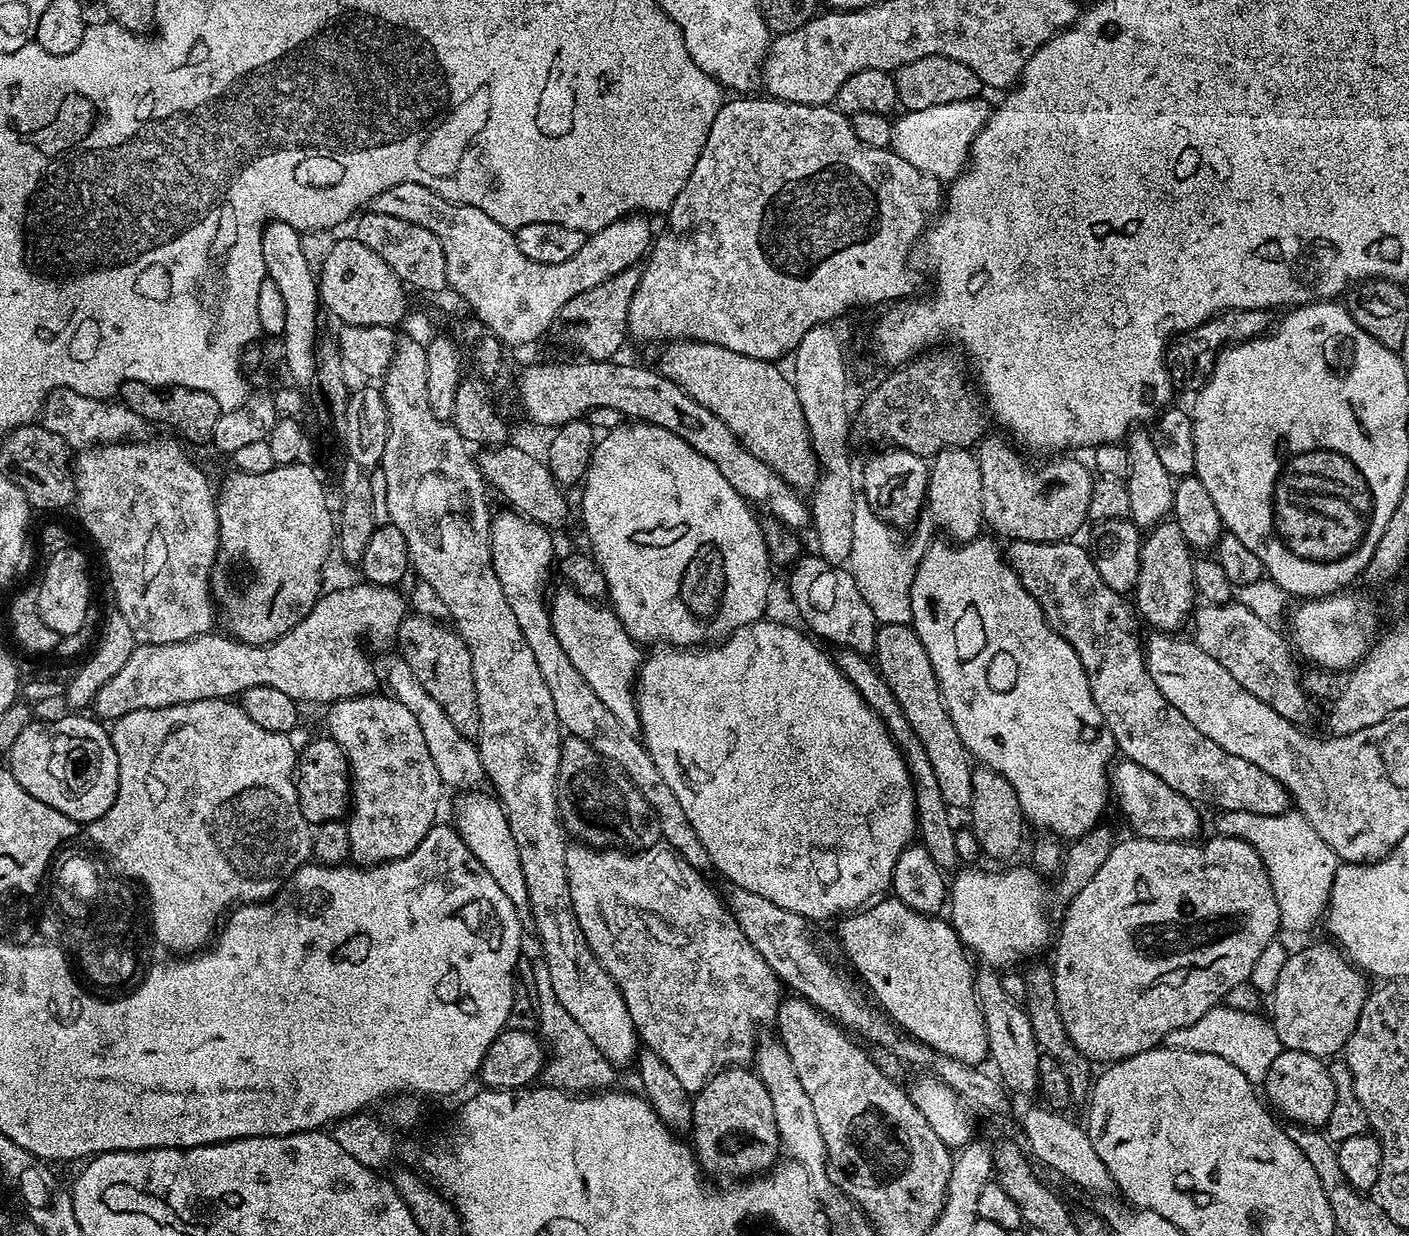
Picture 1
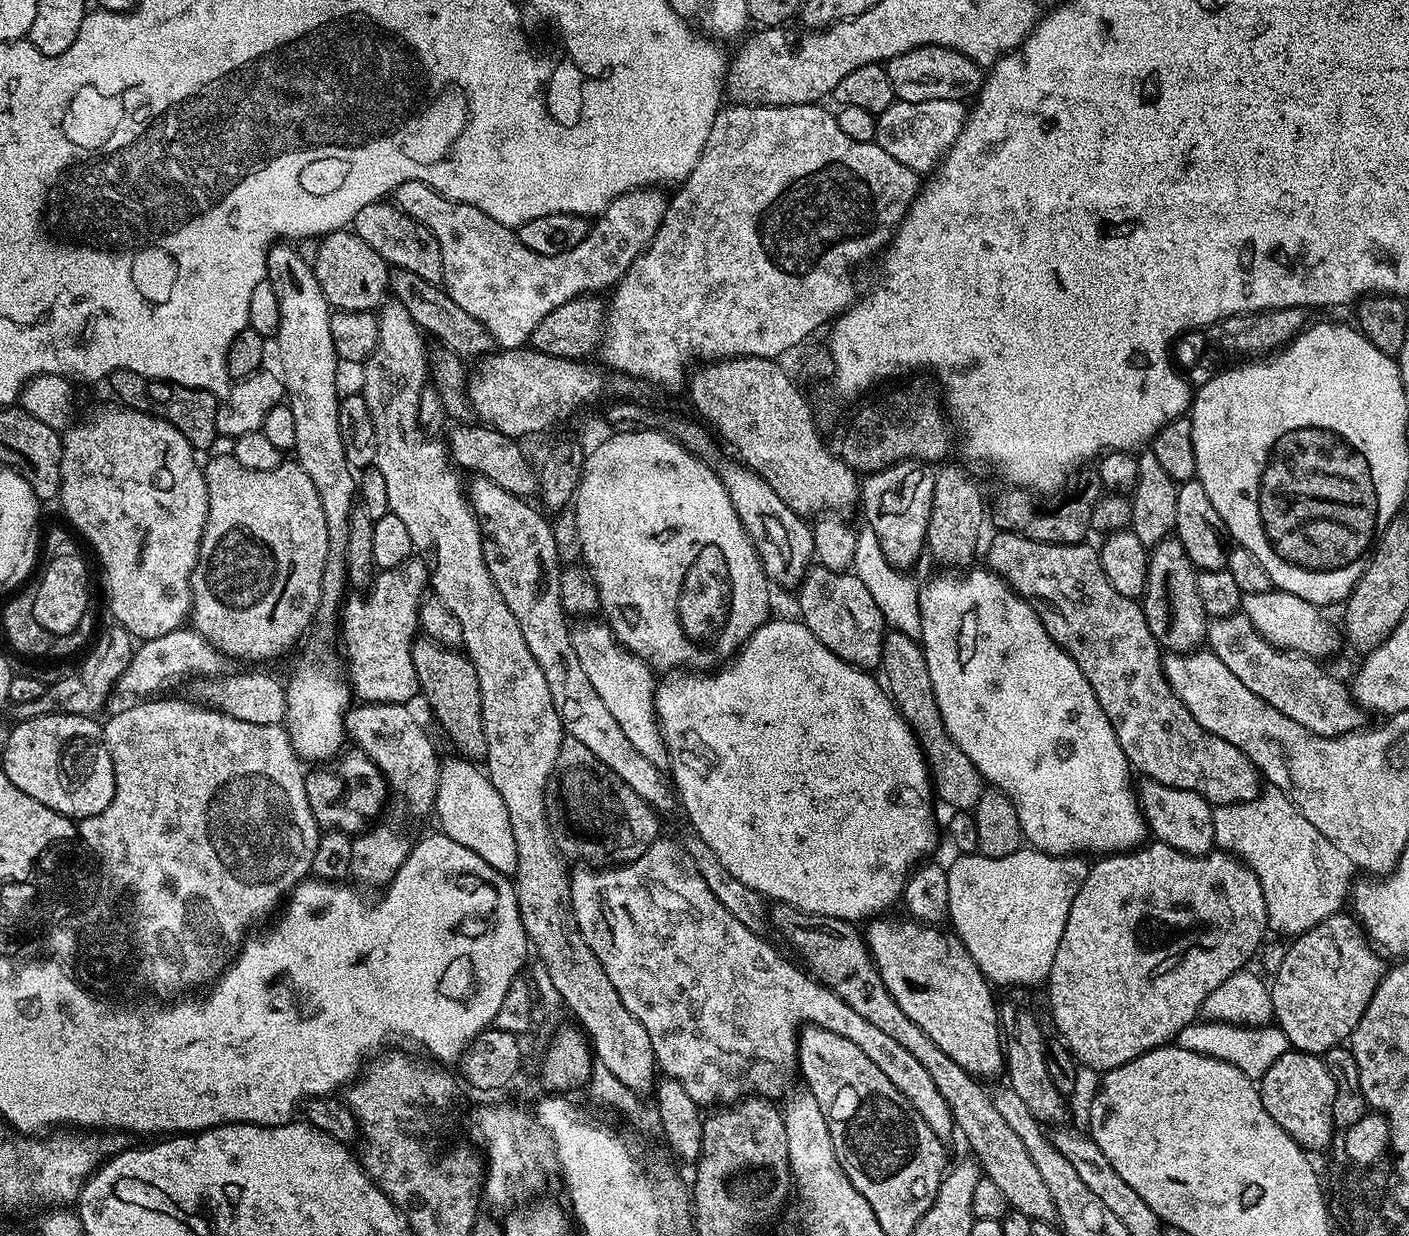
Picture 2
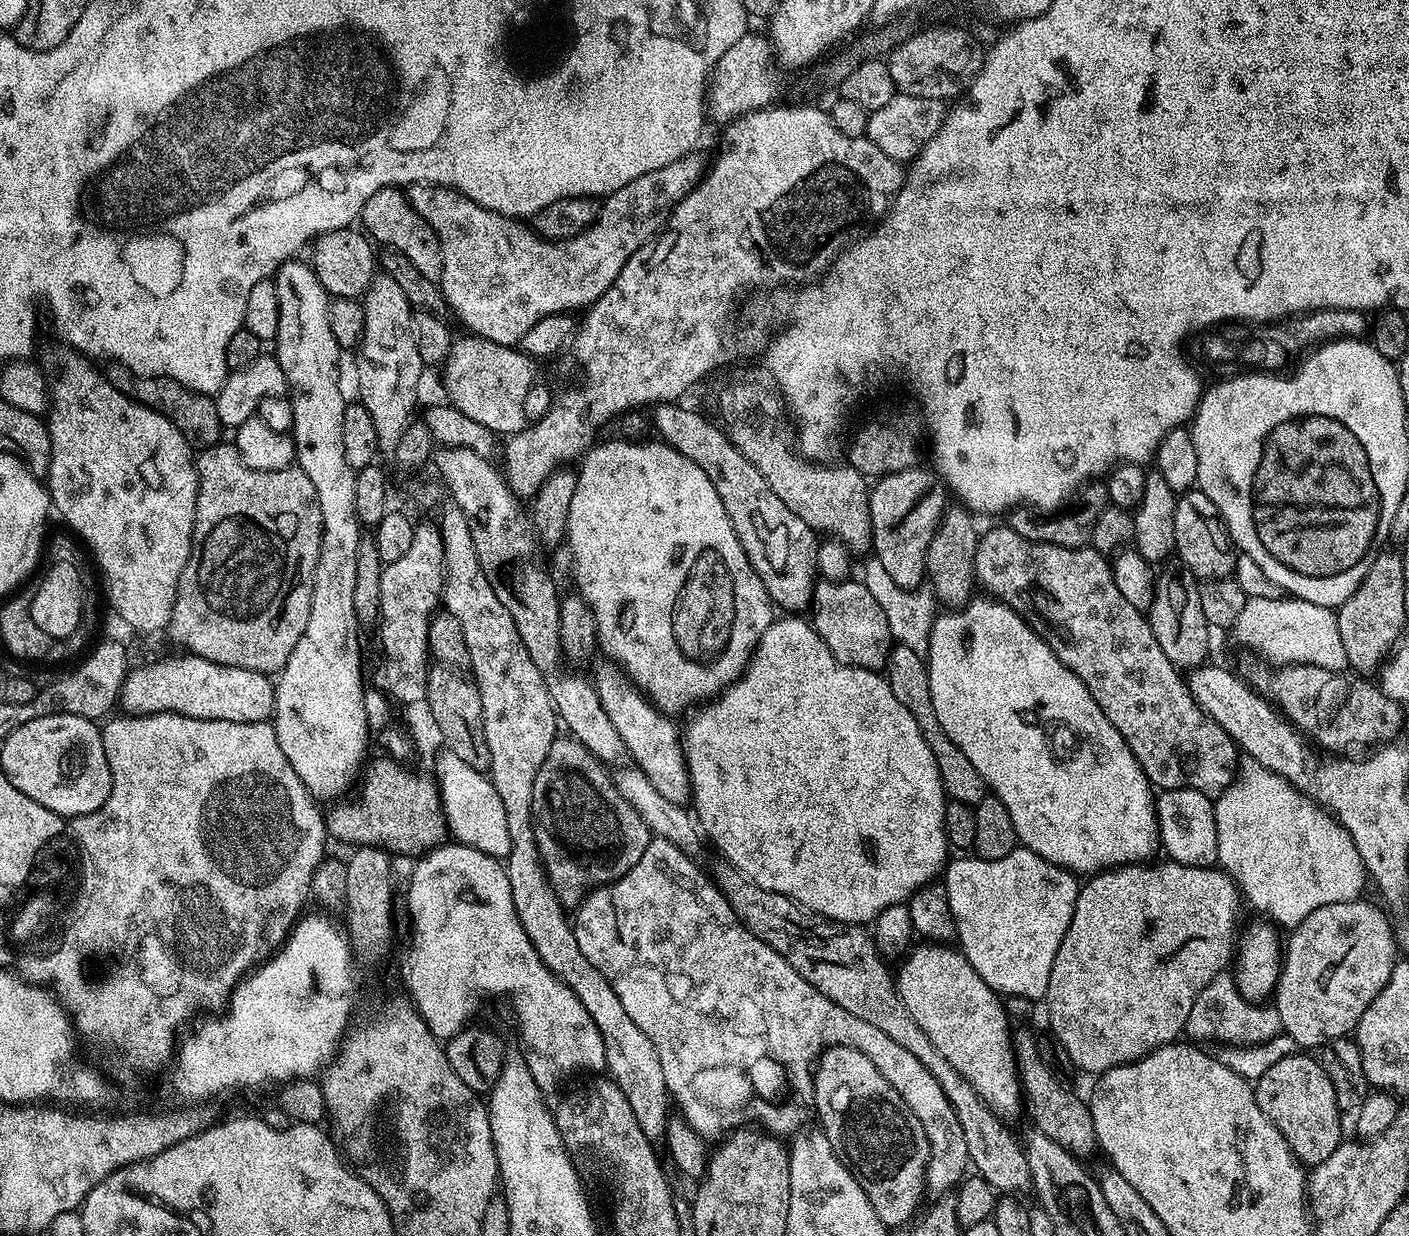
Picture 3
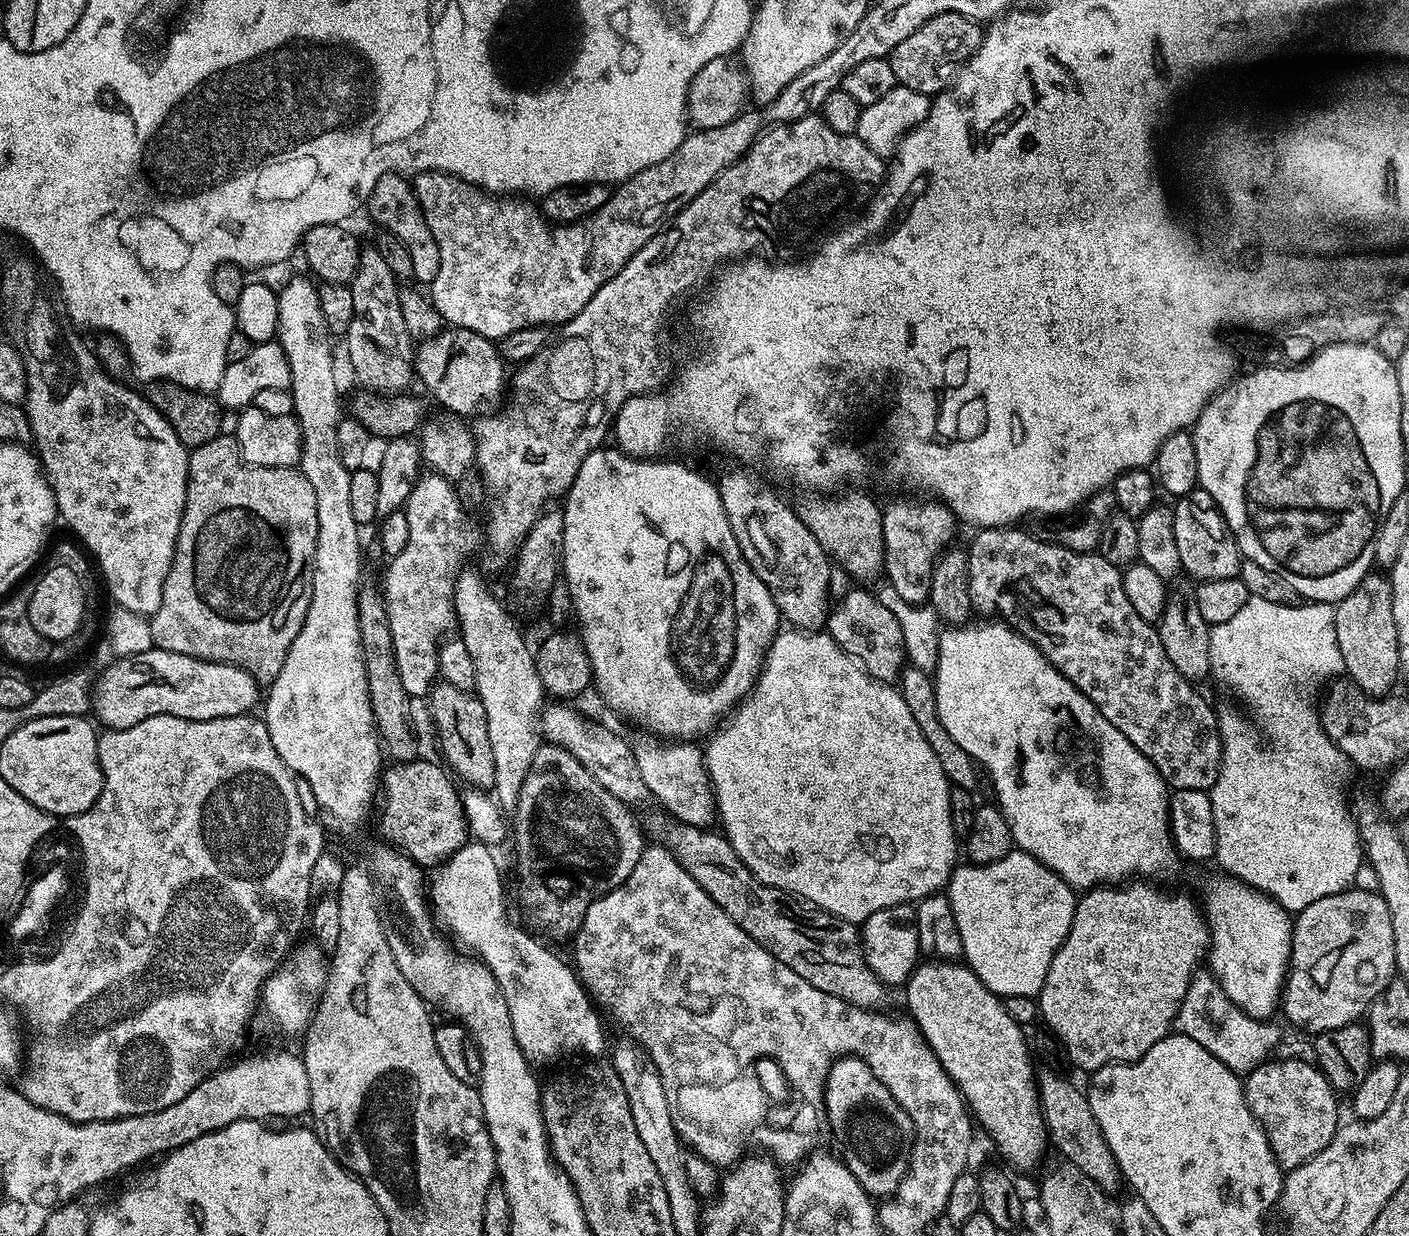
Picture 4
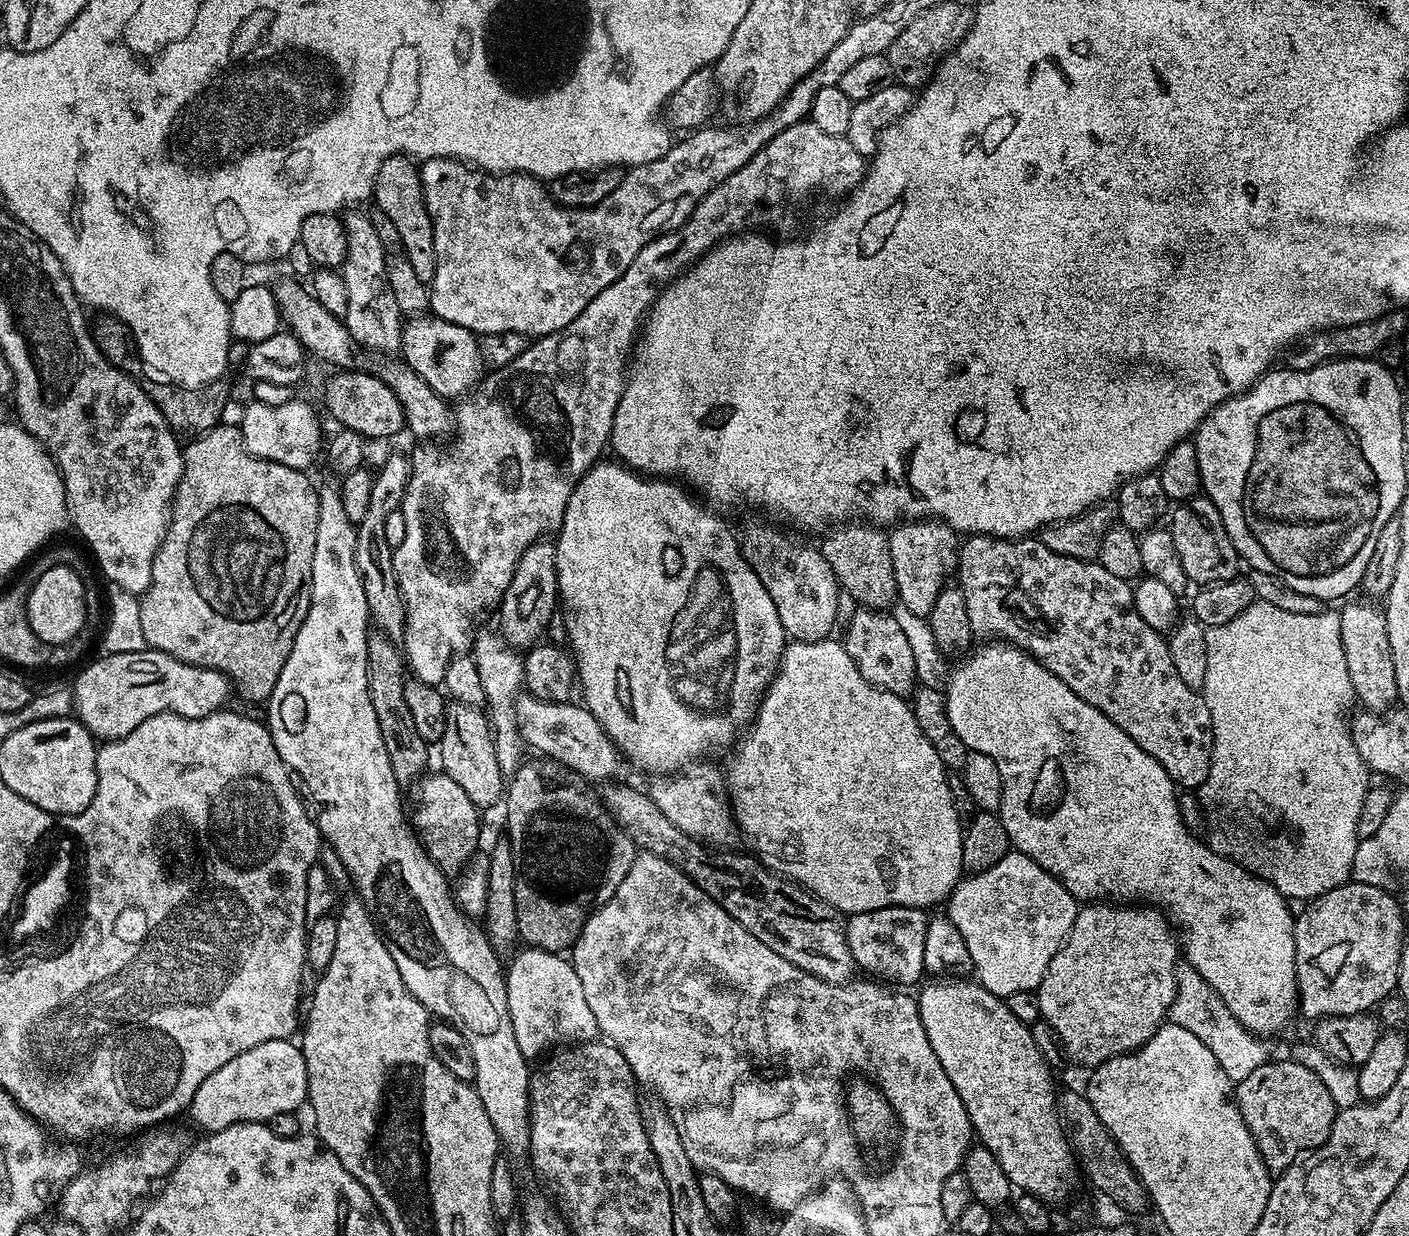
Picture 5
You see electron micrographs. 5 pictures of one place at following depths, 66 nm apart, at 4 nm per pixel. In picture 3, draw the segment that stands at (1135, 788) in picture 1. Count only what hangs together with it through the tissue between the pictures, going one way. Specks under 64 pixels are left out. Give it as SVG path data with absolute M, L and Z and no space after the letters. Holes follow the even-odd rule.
M1168 788L1157 795L1162 805L1162 819L1157 821L1157 833L1165 845L1165 855L1177 864L1213 867L1217 861L1217 830L1215 801L1193 788Z

